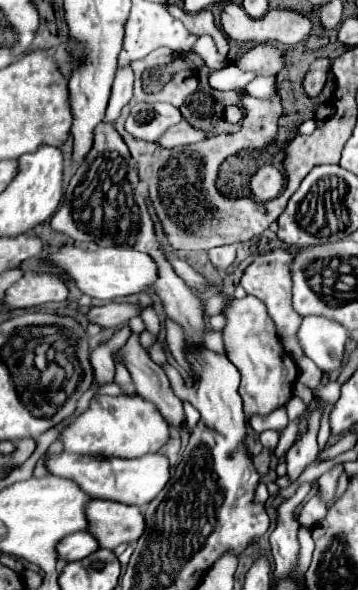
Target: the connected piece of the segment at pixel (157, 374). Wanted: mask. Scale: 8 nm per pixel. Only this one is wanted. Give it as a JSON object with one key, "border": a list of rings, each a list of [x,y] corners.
{"border":[[[132,334],[128,342],[114,354],[114,362],[122,362],[132,374],[136,392],[144,400],[156,404],[156,408],[170,426],[182,430],[186,422],[182,400],[172,392],[164,370],[158,364],[154,364],[150,360],[150,354],[140,346],[138,334]]]}

